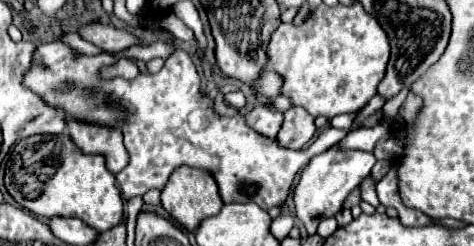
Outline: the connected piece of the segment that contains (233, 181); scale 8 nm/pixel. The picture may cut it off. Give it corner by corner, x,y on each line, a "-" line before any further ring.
155,20
149,28
153,31
158,30
166,38
164,42
174,48
172,55
166,59
164,67
156,75
140,75
140,79
130,79
130,81
128,79
100,81
98,79
100,67
112,65
116,61
112,55
102,53
102,55
96,55
96,57
88,57
88,55
74,57
70,47
66,43
62,43
60,39
56,39
56,41
50,41
50,43
42,43
36,49
34,59
36,59
36,63
42,63
44,69
34,67
24,77
26,87
30,87
34,93
38,93
48,105
62,107
66,111
66,115
84,119
88,123
98,123
98,125
108,125
108,127
118,127
118,129
120,129
120,123
122,123
124,145
128,147
130,163
116,175
116,181
118,181
118,187
126,199
130,199
134,195
144,195
148,189
162,189
166,185
170,173
176,167
190,165
190,167
208,169
214,175
216,183
220,185
220,195
222,195
224,203
254,201
264,211
268,211
270,207
282,207
288,199
288,193
292,189
296,173
310,161
310,157
326,151
328,147
342,141
352,131
352,129
326,127
322,131
322,135
310,145
310,149
290,151
290,149
278,147
276,139
268,139
268,137
262,137
256,131
252,131
244,123
244,117
240,113
232,119
216,115
214,109
212,109
212,101
206,95
200,93
200,87
198,87
200,79
198,79
198,73
196,73
196,67
194,67
190,55
180,45
175,44
173,35
162,29
158,25
158,20

